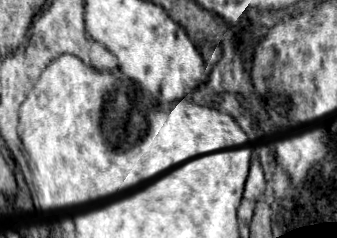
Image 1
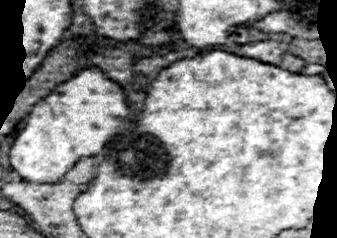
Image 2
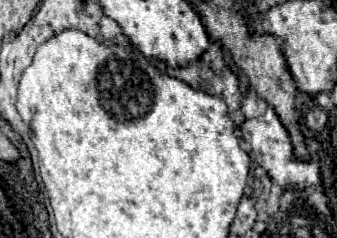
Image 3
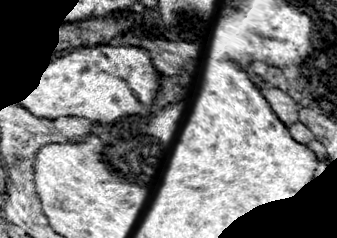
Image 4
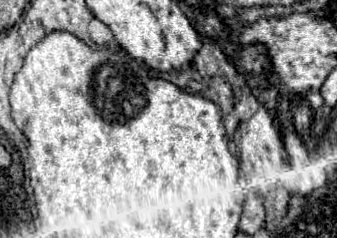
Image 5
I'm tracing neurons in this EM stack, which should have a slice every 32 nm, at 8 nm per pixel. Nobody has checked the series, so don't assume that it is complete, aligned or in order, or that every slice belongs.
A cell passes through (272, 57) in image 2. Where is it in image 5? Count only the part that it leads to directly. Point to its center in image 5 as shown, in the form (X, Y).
(254, 215)

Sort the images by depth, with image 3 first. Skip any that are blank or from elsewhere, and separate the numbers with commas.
3, 5, 4, 1, 2

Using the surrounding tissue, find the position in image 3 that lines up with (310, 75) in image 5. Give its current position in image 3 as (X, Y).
(323, 79)

